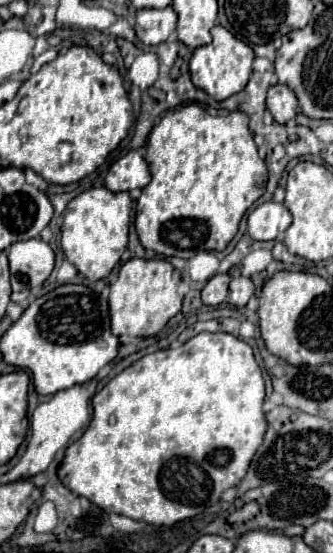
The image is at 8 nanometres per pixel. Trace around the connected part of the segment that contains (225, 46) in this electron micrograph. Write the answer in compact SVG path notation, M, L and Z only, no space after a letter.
M216 25L210 33L212 33L212 43L204 45L204 47L198 47L192 53L190 77L192 77L192 83L196 87L204 89L210 97L214 97L216 101L224 101L230 95L240 93L246 87L246 83L250 79L250 73L252 73L254 51L220 25Z

